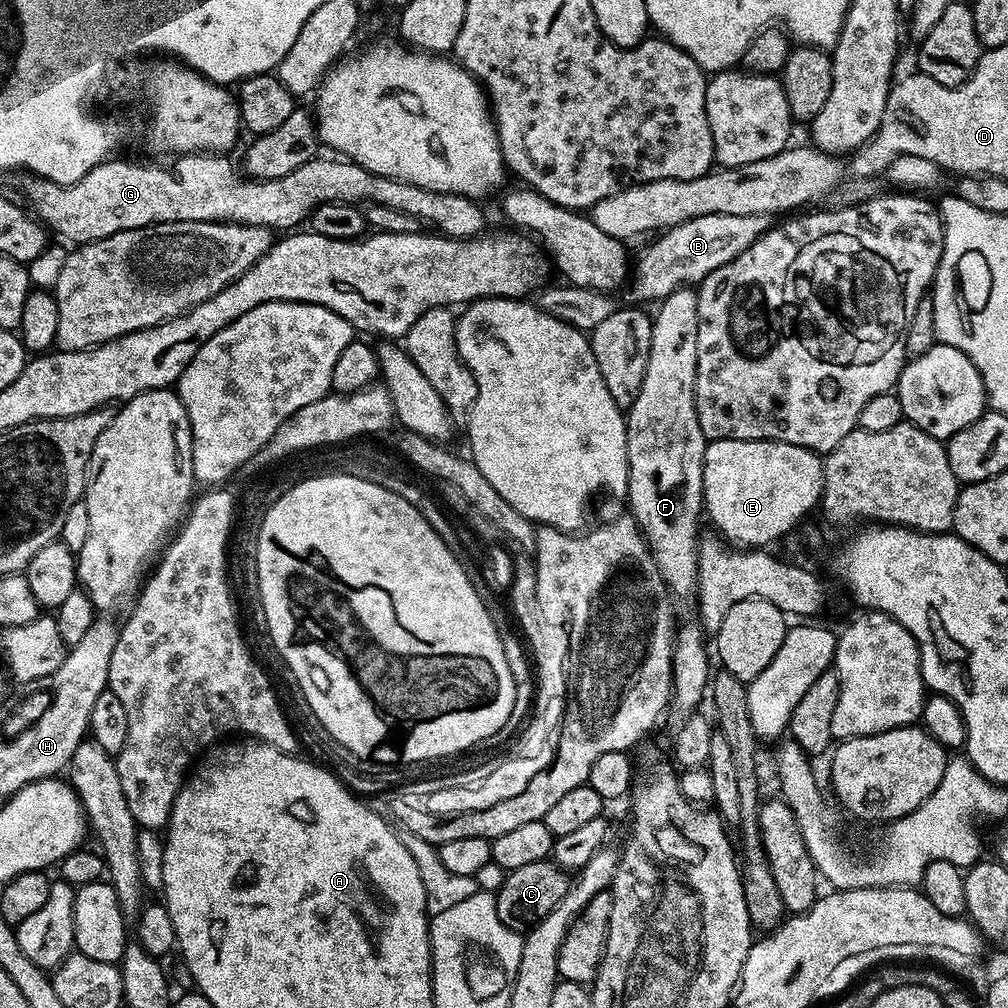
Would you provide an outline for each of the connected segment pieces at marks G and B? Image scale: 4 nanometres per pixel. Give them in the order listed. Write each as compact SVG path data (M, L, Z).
M190 152L179 157L180 160L176 164L176 172L172 168L163 168L160 164L135 164L132 160L116 160L117 158L109 158L101 162L98 166L94 166L85 176L78 178L78 182L73 184L55 184L53 180L47 180L45 176L33 176L31 174L24 174L20 180L20 192L25 196L27 207L30 209L33 216L44 225L49 233L55 234L57 232L61 241L67 242L72 246L79 246L81 244L89 244L90 242L98 242L102 238L110 238L110 234L118 234L122 230L134 230L135 228L150 228L153 224L165 224L166 222L190 222L191 220L211 220L213 222L231 222L233 224L249 224L255 228L270 228L273 230L296 230L301 227L300 224L311 217L312 211L320 204L326 202L342 202L343 204L355 204L357 206L368 204L381 204L387 208L398 210L402 214L410 214L415 220L423 222L425 225L433 224L437 233L451 236L453 238L471 238L473 236L481 235L485 231L484 228L484 212L480 209L481 205L477 201L469 200L466 196L459 196L458 194L446 194L445 192L435 192L429 188L422 186L414 186L410 182L402 182L394 178L386 178L382 174L374 174L367 172L362 166L353 164L347 158L332 158L336 160L323 160L317 158L306 162L302 166L298 166L294 170L290 170L290 174L279 176L278 178L270 178L269 180L257 180L249 178L247 175L241 174L234 165L228 161L229 157L224 154L213 154L210 152Z
M706 214L674 225L663 231L641 256L640 272L633 271L623 289L623 303L644 306L647 300L659 302L679 288L699 285L711 272L738 258L756 239L765 236L773 224L768 214Z

